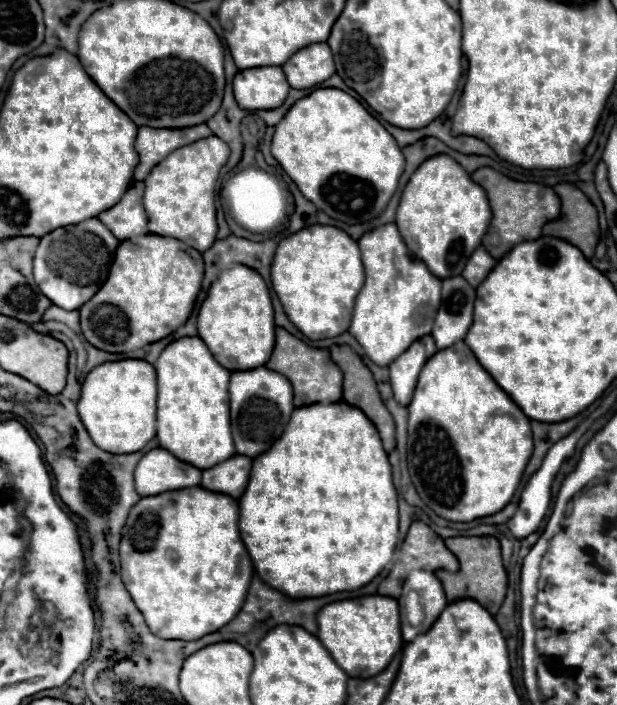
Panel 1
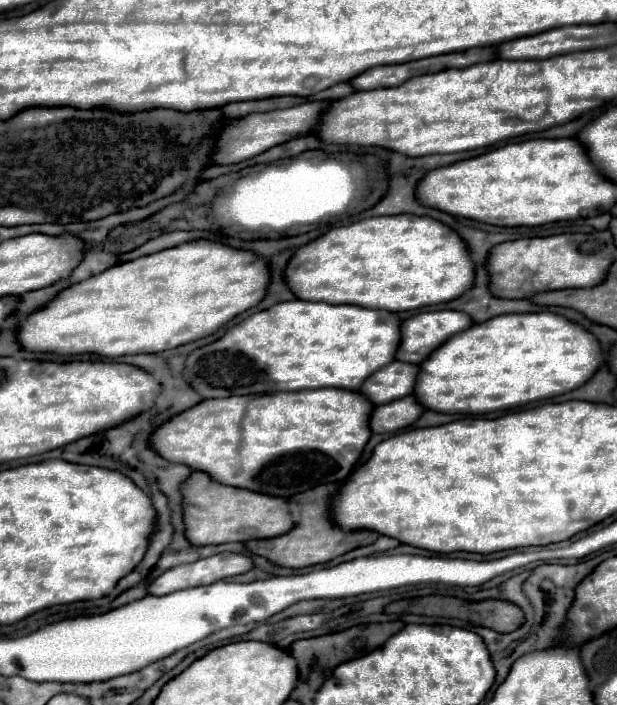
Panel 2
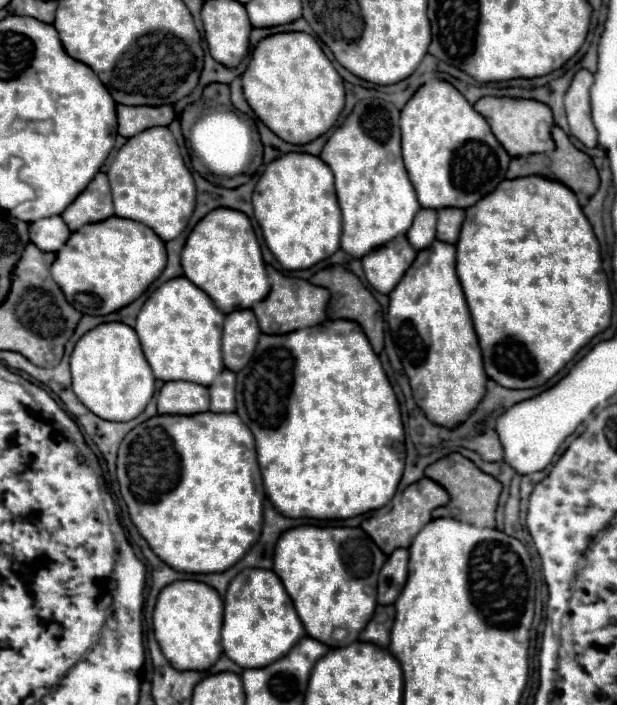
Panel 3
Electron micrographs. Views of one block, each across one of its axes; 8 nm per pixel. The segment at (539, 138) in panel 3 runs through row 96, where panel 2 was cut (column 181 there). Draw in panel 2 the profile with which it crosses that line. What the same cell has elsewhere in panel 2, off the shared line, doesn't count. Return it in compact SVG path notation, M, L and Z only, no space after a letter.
M192 472L180 486L180 492L186 538L192 546L274 538L276 534L286 534L292 528L292 518L296 518L284 498L268 498L266 494L220 486L204 472Z

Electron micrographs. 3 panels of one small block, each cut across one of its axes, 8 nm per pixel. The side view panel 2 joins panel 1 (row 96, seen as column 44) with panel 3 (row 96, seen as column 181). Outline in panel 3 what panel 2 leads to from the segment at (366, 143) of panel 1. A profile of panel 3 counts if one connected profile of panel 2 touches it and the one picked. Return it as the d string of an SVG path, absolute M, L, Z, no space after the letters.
M304 32L274 34L258 42L242 74L242 88L254 114L288 144L308 144L326 134L336 124L346 100L344 80L320 44Z

